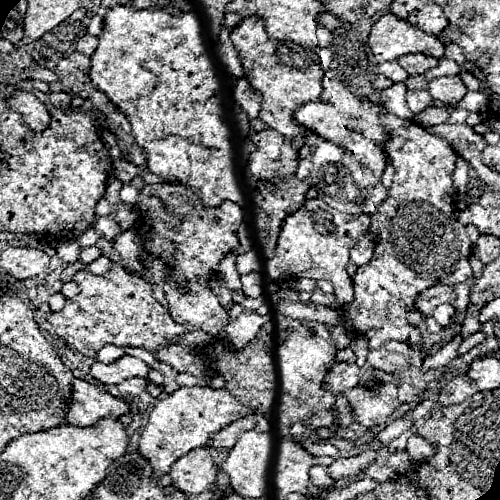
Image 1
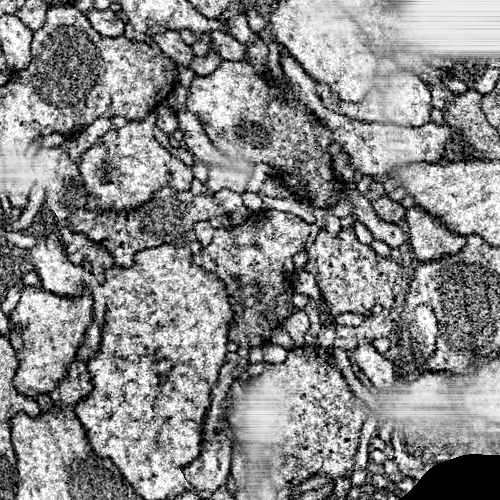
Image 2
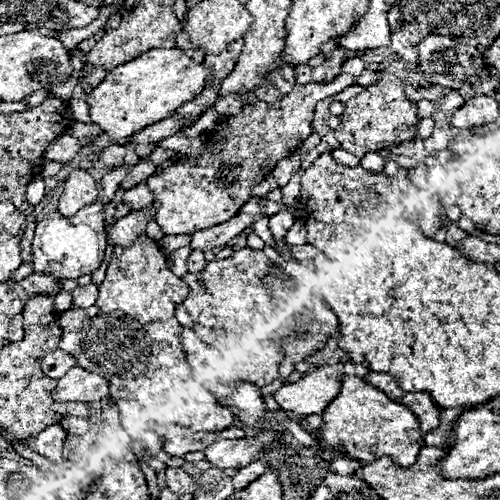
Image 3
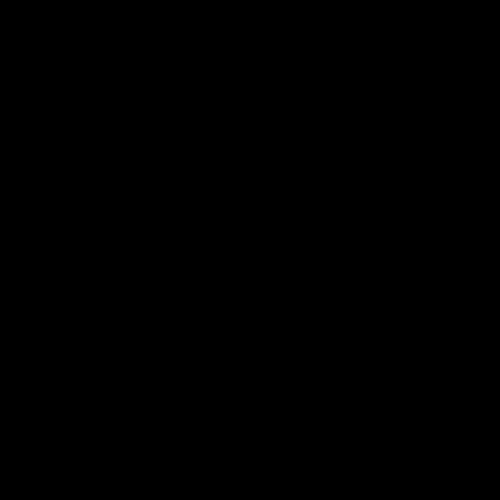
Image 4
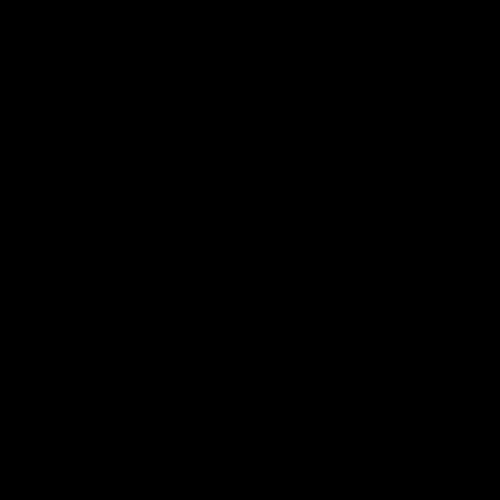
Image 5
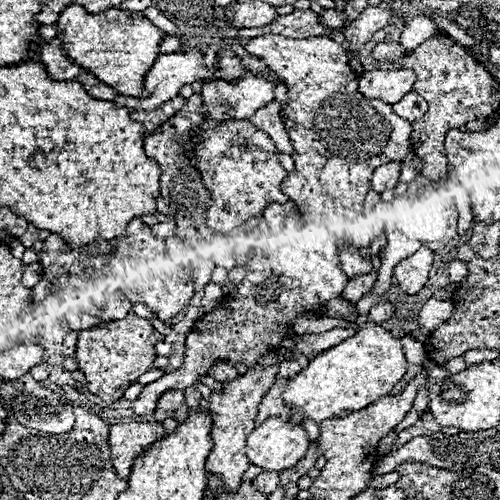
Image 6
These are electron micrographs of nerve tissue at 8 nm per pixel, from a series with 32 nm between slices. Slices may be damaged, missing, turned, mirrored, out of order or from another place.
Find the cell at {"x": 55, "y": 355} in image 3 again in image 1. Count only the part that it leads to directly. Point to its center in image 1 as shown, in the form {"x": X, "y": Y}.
{"x": 488, "y": 250}

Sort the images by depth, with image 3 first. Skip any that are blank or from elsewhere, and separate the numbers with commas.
3, 6, 2, 1

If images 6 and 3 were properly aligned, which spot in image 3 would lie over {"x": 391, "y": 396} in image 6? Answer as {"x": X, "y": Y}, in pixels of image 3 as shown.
{"x": 104, "y": 68}

